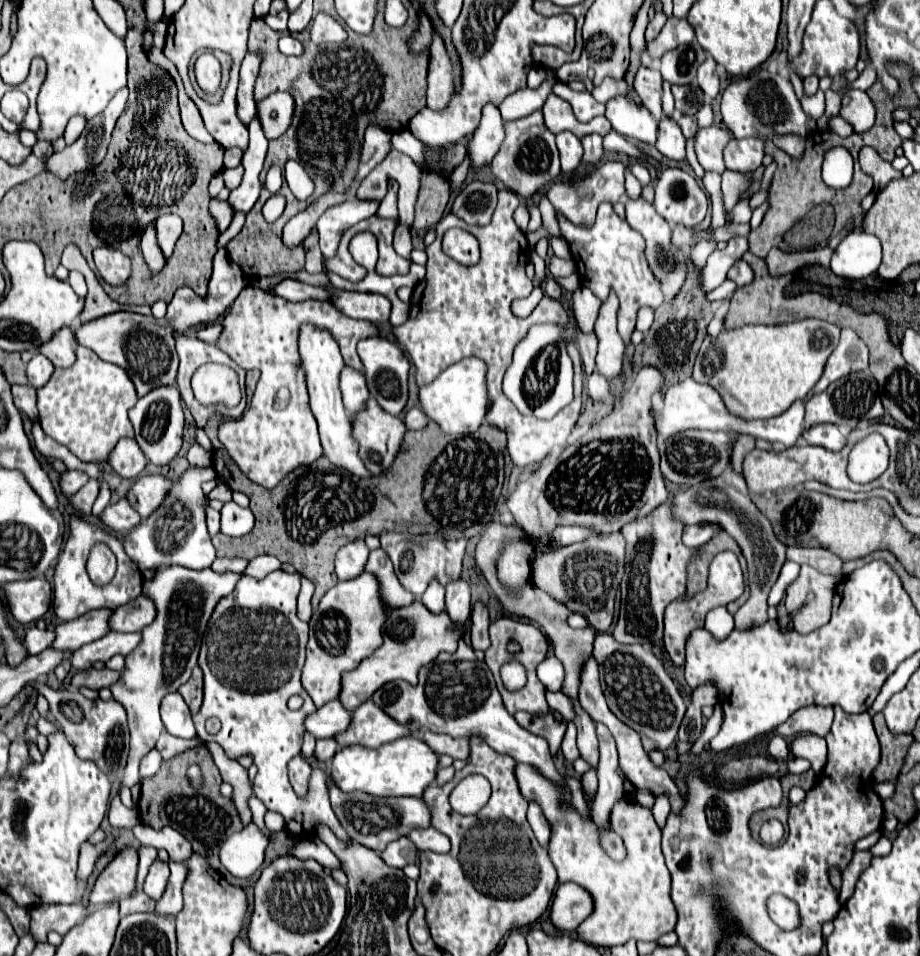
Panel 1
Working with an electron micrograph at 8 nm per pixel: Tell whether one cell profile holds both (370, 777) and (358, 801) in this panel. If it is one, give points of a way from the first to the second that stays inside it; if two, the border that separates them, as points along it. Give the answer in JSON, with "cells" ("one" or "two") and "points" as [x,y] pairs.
{"cells":"two","points":[[330,776],[331,779],[334,779],[334,782],[344,792],[362,791],[371,794],[372,796],[379,796],[384,798],[404,796],[422,797]]}

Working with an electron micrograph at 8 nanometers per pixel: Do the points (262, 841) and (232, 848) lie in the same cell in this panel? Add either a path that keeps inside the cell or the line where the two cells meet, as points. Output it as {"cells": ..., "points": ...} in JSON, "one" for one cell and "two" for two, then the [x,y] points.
{"cells":"one","points":[[247,847]]}

